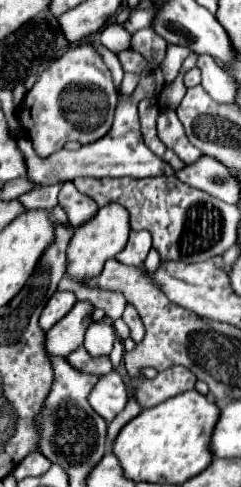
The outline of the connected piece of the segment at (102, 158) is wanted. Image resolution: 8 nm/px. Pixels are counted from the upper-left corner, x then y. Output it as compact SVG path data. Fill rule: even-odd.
M120 99L118 107L116 107L116 117L114 117L114 125L108 131L108 135L104 135L102 139L82 145L78 151L56 151L50 157L38 157L36 151L32 149L30 139L20 137L18 139L18 149L24 155L24 163L26 163L26 171L28 171L28 179L38 185L56 185L56 183L64 183L64 181L74 181L78 177L154 177L158 175L156 171L168 171L168 175L174 175L172 167L160 159L158 155L150 153L148 147L142 141L140 135L140 123L138 123L138 111L136 111L138 101L128 101L128 99Z

